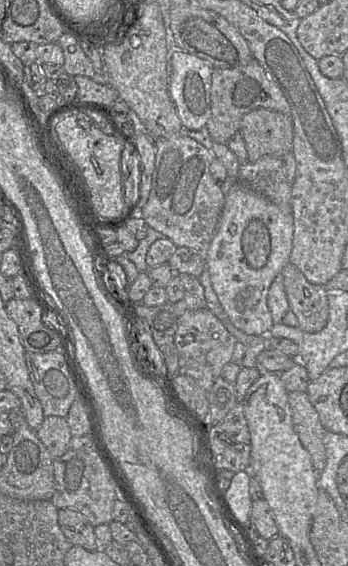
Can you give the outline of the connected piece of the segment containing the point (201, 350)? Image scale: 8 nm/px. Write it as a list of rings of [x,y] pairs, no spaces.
[[[207,308],[188,309],[177,319],[174,343],[179,355],[177,374],[185,374],[206,392],[211,389],[219,377],[223,366],[231,361],[237,340],[225,328],[223,323]]]

